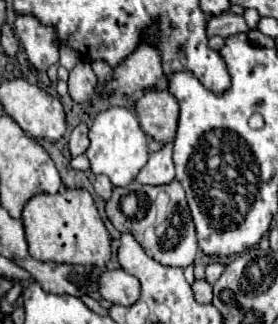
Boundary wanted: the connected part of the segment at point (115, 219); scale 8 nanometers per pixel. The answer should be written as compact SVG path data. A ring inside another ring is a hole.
M172 181L170 185L150 187L146 193L142 191L140 183L132 183L124 189L116 187L112 199L106 203L106 213L108 213L108 219L114 223L114 227L120 233L132 233L134 239L142 245L142 249L158 263L162 263L166 267L180 267L180 269L194 263L194 257L198 251L198 241L196 241L196 231L194 231L188 203L184 199L184 191L178 181ZM132 191L136 193L136 197L140 195L140 199L138 199L134 215L128 217L128 215L124 215L120 203ZM142 211L146 211L146 213L142 213Z

